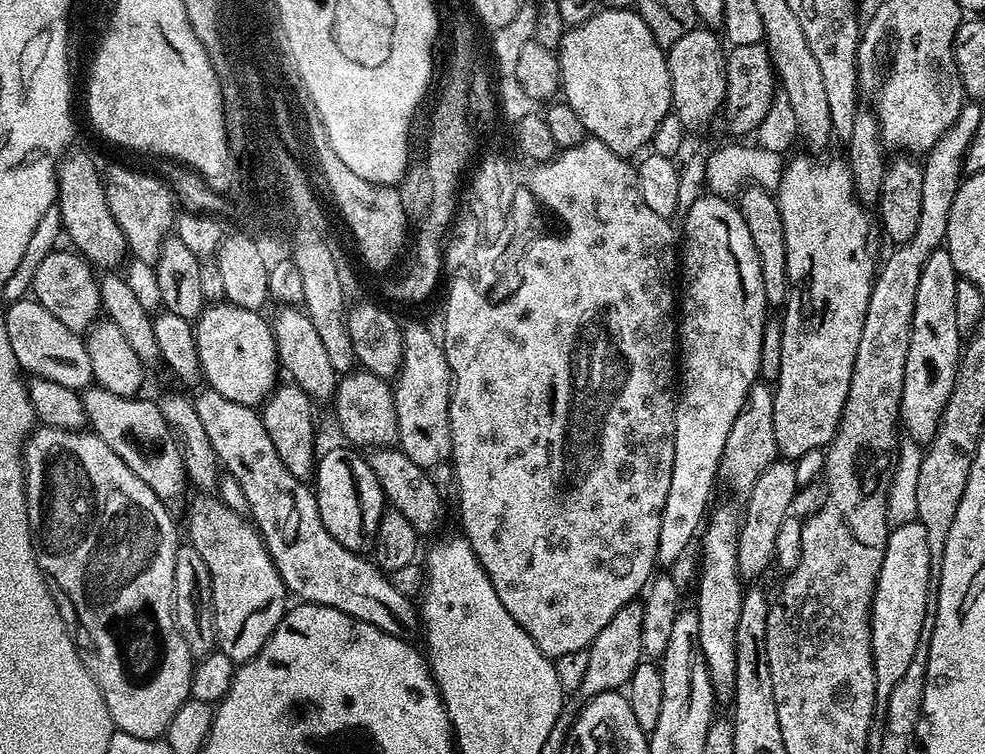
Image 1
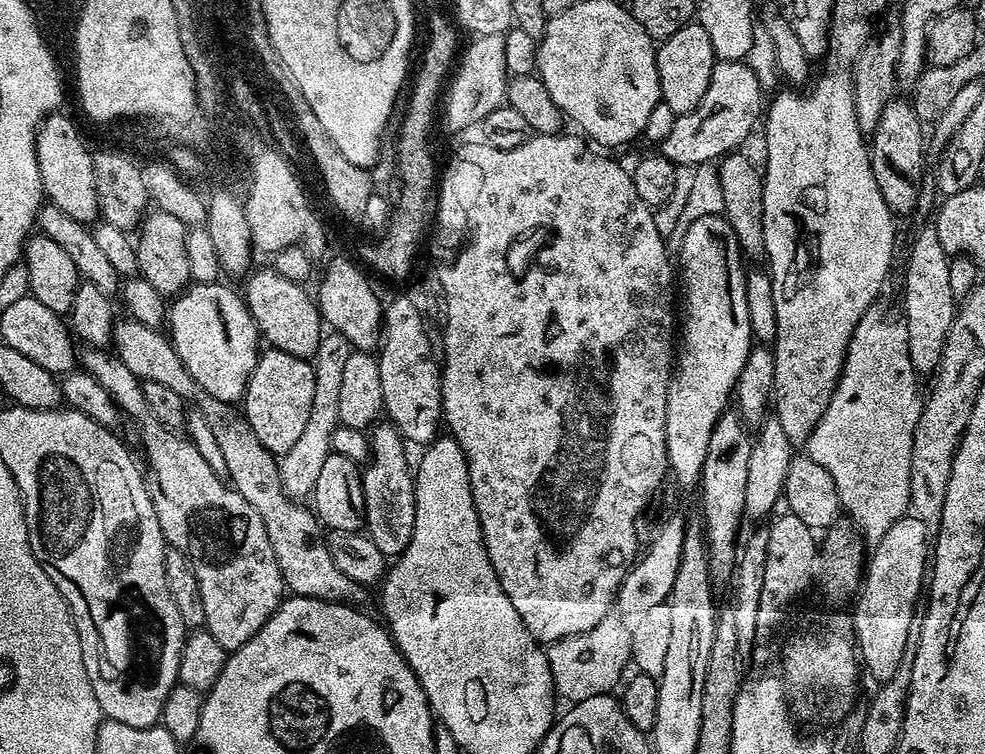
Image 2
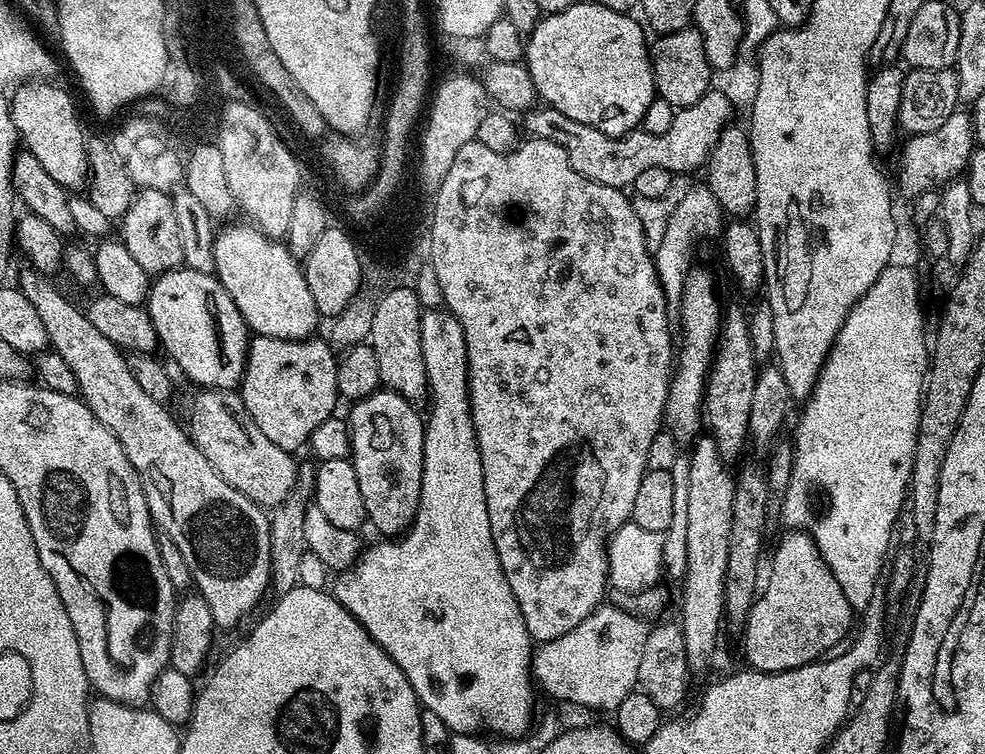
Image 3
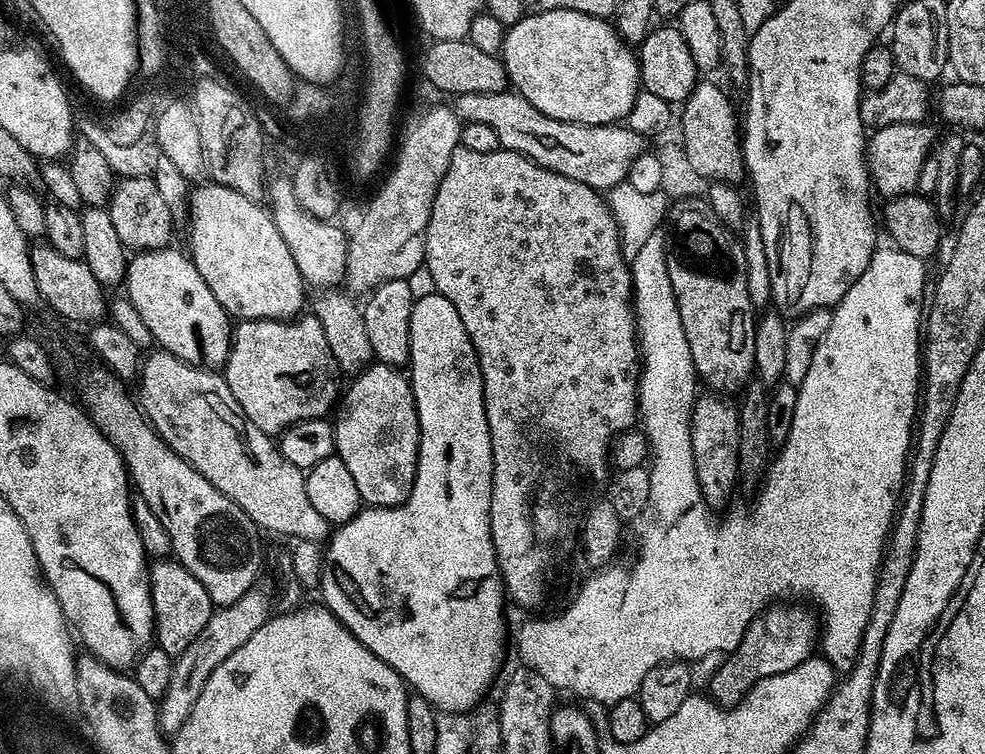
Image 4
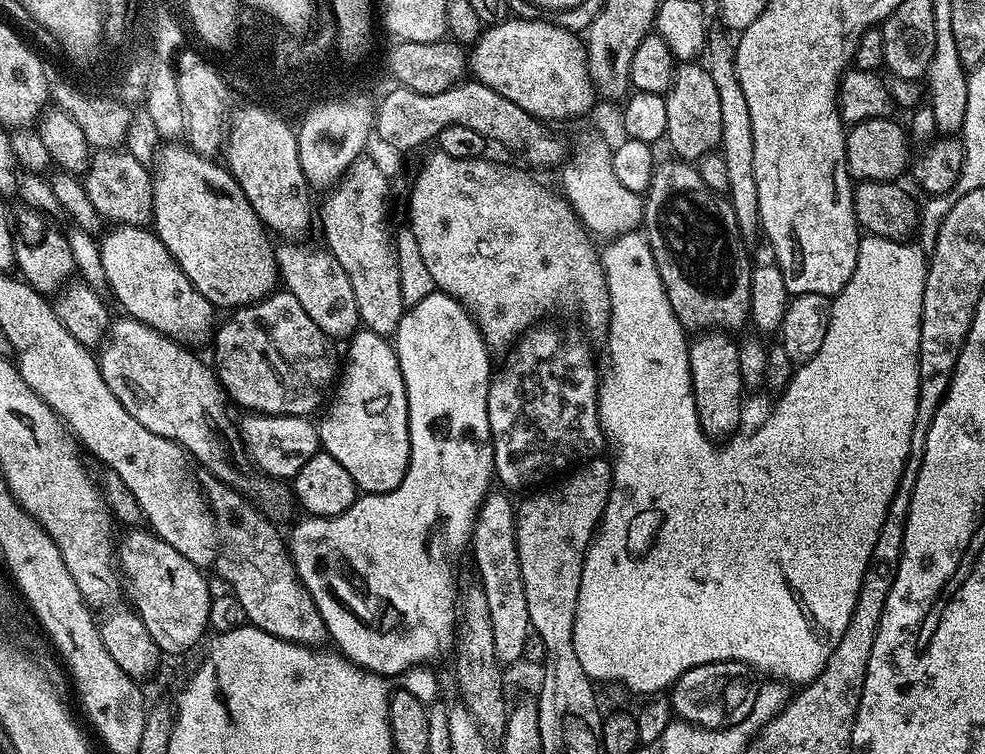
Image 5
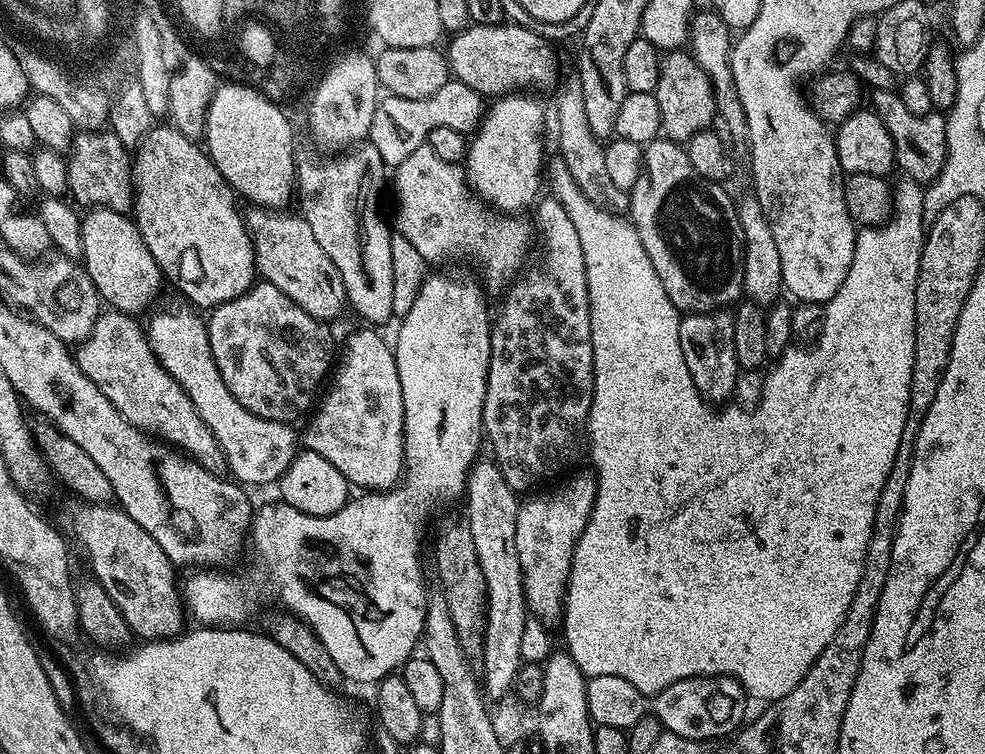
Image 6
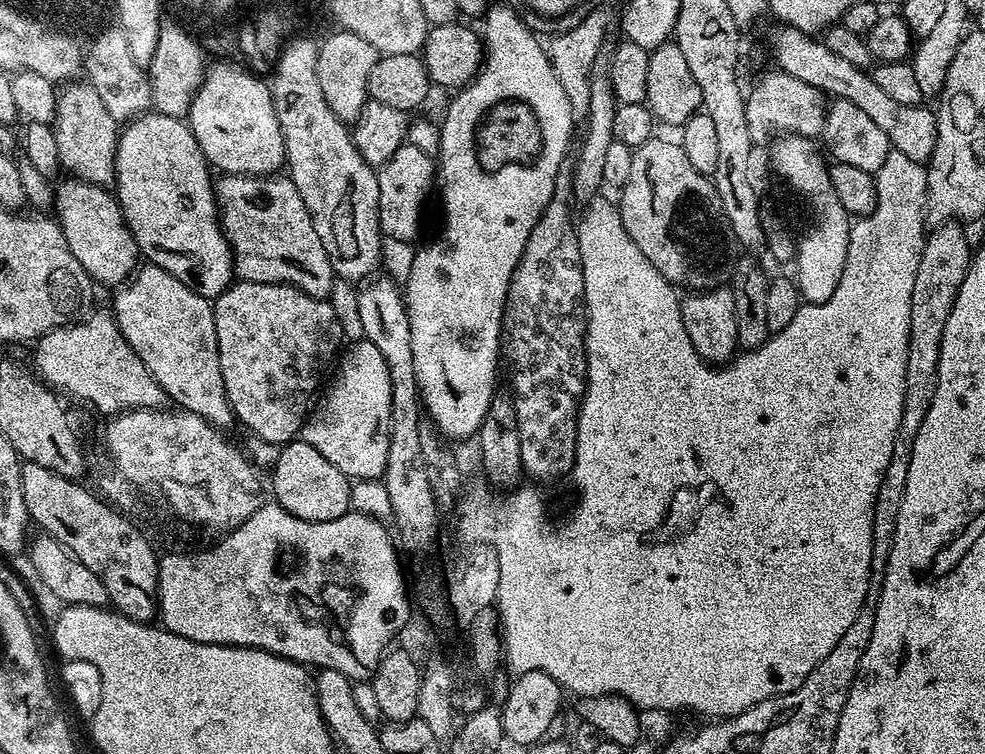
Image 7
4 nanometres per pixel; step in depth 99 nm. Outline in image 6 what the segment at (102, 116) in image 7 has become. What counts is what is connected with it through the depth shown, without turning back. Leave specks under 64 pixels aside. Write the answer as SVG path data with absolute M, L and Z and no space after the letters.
M104 130L104 132L77 131L72 137L72 147L66 153L66 161L68 192L77 205L89 200L89 205L112 208L114 211L122 213L127 213L133 207L130 152L125 148L124 141L119 140L111 130Z

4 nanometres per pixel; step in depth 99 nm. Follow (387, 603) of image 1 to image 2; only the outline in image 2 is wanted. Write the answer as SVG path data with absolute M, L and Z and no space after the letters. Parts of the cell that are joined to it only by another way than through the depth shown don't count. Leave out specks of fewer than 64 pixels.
M120 318L115 321L111 341L116 355L126 362L126 370L130 370L130 374L134 374L141 382L150 380L168 386L205 415L218 440L219 449L226 458L229 471L227 479L231 487L242 494L242 498L246 498L246 502L250 502L250 506L262 514L262 522L266 522L266 534L270 534L270 546L274 546L285 589L293 596L363 605L365 585L355 584L346 578L346 574L342 574L342 570L338 570L338 566L334 566L315 511L284 493L277 457L268 452L262 442L258 442L258 438L249 430L247 420L237 409L236 412L232 409L235 407L229 401L206 394L206 390L202 390L202 386L190 378L190 370L182 366L182 358L178 358L171 339L161 329L146 326L140 320Z

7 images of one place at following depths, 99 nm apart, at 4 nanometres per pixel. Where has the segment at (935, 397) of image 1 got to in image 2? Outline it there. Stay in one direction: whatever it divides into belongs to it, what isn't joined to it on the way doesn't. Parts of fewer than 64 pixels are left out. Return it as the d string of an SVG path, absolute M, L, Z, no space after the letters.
M928 222L912 244L904 274L904 312L902 319L908 331L908 353L917 373L935 373L940 367L946 334L956 317L958 301L950 287L950 257L938 239L937 226Z

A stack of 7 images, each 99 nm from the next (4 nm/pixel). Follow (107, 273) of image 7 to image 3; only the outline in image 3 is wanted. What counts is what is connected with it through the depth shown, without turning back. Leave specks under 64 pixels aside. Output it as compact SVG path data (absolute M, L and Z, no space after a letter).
M183 266L161 272L151 281L146 311L152 319L159 347L168 351L167 359L182 366L192 384L232 390L244 379L250 329L213 273Z

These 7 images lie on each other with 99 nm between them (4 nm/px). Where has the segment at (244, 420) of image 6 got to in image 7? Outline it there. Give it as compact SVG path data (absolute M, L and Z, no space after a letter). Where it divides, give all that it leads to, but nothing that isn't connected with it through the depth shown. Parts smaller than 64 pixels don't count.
M145 263L127 283L117 287L115 292L116 297L113 298L110 308L115 315L116 324L126 340L130 342L134 354L142 358L146 370L150 370L150 374L162 386L165 397L169 401L173 400L176 403L173 405L179 406L183 411L198 414L216 428L228 430L228 427L234 424L234 415L226 394L226 386L222 382L216 327L212 313L213 301L178 282L174 274L150 263Z

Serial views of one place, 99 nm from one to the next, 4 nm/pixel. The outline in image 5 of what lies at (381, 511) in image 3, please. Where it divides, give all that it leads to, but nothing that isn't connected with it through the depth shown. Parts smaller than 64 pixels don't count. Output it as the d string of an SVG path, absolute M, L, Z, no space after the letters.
M357 330L350 337L348 365L343 365L335 385L336 397L323 409L324 417L318 420L320 443L354 478L361 493L389 492L402 482L410 462L410 434L408 433L408 399L396 349L385 337L367 330Z

